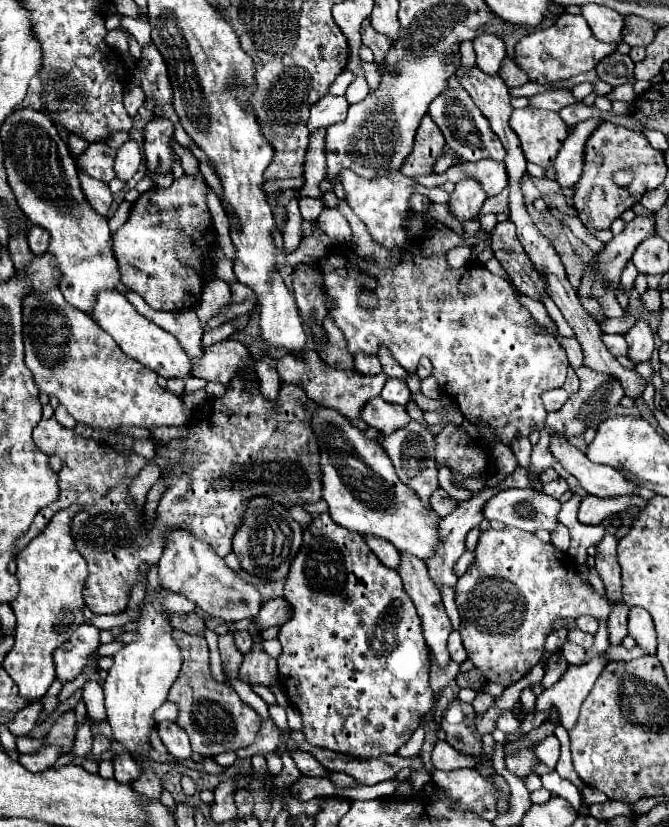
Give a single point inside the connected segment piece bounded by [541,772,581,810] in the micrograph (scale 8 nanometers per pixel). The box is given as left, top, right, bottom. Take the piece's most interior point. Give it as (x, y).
(553, 782)

